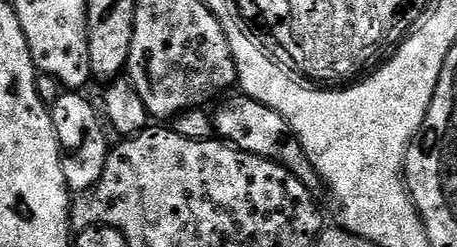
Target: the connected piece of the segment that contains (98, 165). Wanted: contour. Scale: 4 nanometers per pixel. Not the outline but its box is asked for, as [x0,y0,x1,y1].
[49,93,109,193]

